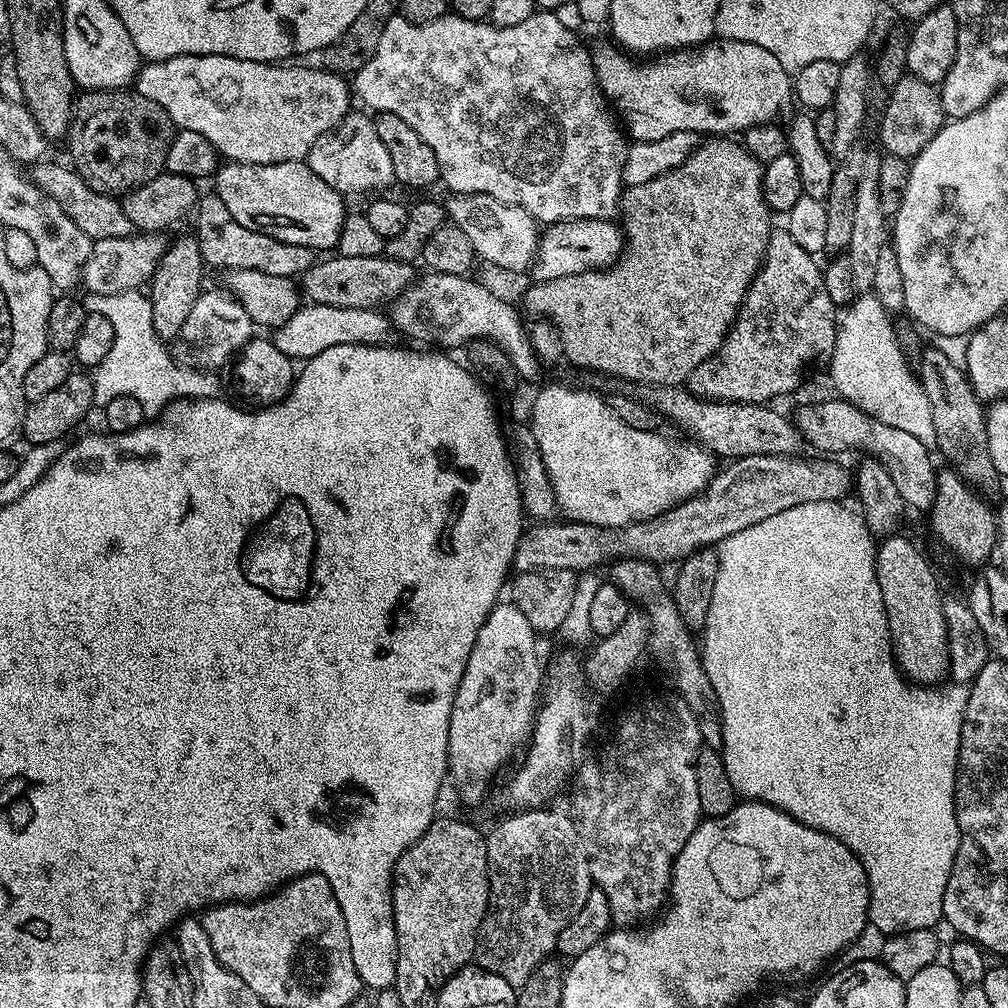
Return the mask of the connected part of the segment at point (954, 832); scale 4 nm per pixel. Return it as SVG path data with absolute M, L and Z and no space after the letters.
M823 500L822 502L806 502L802 506L790 506L790 510L782 510L774 514L774 518L766 518L766 522L758 522L754 526L746 526L746 530L738 530L738 534L730 534L730 538L720 541L716 548L716 556L720 560L720 569L716 575L716 594L714 606L708 609L708 617L702 629L704 644L699 645L701 661L704 663L706 675L713 687L713 694L717 698L720 714L721 734L723 738L722 755L726 774L730 774L730 786L734 786L737 797L745 801L759 800L762 804L769 804L786 814L793 816L798 822L810 826L814 830L822 830L838 842L842 842L860 859L868 876L950 876L954 866L954 858L958 854L960 845L960 827L956 817L956 773L960 767L960 739L962 738L962 722L966 714L969 685L955 682L945 683L943 686L917 686L909 682L904 673L896 665L896 656L892 653L892 635L888 629L888 612L882 602L882 590L878 586L876 577L876 549L874 537L864 525L864 517L859 511L847 508L847 503Z

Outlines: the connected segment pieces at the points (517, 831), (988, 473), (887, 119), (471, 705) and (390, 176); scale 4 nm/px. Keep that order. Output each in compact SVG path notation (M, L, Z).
M541 806L531 810L517 811L512 814L516 816L506 817L492 833L489 831L486 836L488 842L486 846L486 858L488 859L488 913L484 915L484 921L480 924L480 931L476 933L476 955L474 960L479 967L498 974L498 978L506 978L506 982L510 982L514 986L524 984L526 978L530 978L530 974L534 974L536 967L556 952L558 934L562 934L562 930L566 930L566 925L570 923L570 918L574 918L574 914L578 914L578 910L582 910L583 904L586 903L586 894L590 894L590 890L594 887L588 859L584 853L582 842L578 838L578 830L574 826L571 815L567 811L547 812L548 810L547 807Z
M928 348L920 356L918 364L920 385L926 398L930 398L930 414L934 417L935 447L949 460L951 467L977 492L996 492L1002 483L1000 471L994 466L988 449L985 405L976 396L972 383L961 365L956 364L940 348Z
M911 74L901 76L900 81L887 93L884 113L880 116L880 144L889 156L914 158L940 132L946 123L940 93L933 85Z
M511 602L497 603L490 610L486 622L482 622L482 630L478 630L474 650L470 650L470 658L466 662L466 674L462 674L462 682L452 696L454 706L448 731L448 770L451 779L461 784L460 792L468 804L478 803L488 792L487 784L507 766L508 759L529 743L542 699L542 689L546 684L546 672L540 669L540 652L536 649L536 640L537 632L532 629L530 622L526 622L522 610L518 610Z
M349 111L337 128L331 128L329 132L322 134L322 138L318 138L318 142L314 142L314 146L308 151L306 163L310 170L314 170L314 174L318 174L318 178L322 178L322 182L334 186L334 190L342 194L376 194L396 184L394 165L390 163L390 154L386 151L382 138L378 138L375 119L363 111L356 111Z

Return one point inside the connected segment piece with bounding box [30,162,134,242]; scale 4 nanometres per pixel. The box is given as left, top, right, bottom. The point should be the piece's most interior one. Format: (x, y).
(99, 215)

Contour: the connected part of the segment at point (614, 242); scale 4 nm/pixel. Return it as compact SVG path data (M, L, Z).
M560 220L541 231L530 276L533 276L533 281L539 282L566 278L570 274L586 274L595 268L610 268L619 260L625 247L621 225L612 220Z

